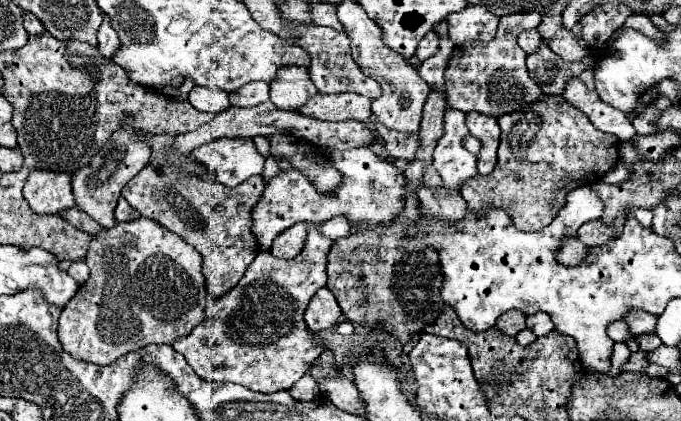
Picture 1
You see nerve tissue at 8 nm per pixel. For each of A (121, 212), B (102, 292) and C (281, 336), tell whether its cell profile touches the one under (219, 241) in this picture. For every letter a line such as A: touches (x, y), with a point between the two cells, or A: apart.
A: touches (130, 205)
B: touches (186, 242)
C: touches (240, 278)

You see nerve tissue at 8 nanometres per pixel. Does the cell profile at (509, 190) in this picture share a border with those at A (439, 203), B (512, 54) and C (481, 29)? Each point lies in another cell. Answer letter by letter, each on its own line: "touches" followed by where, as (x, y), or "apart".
A: touches (464, 200)
B: touches (535, 103)
C: apart

